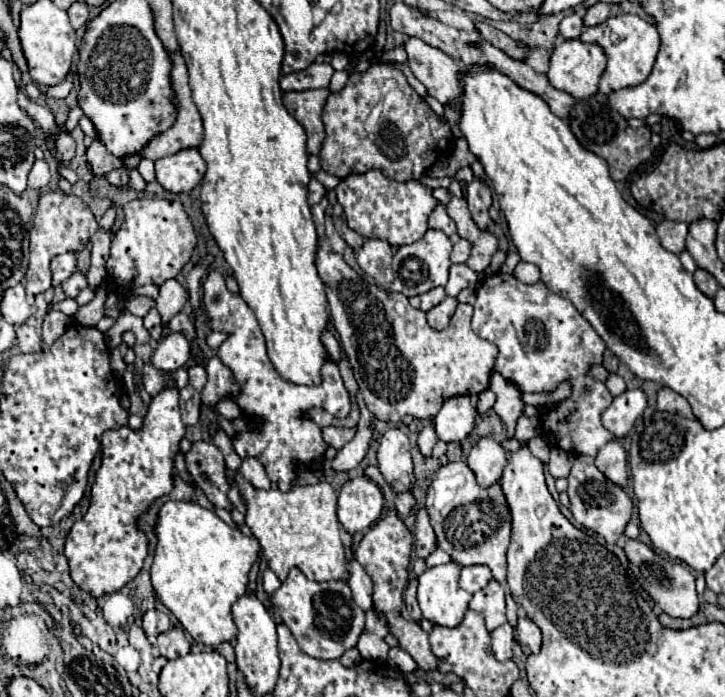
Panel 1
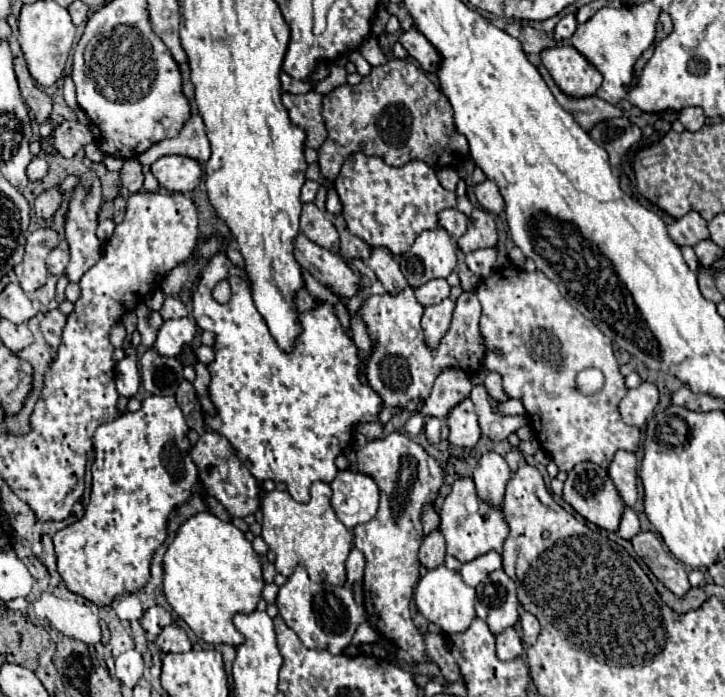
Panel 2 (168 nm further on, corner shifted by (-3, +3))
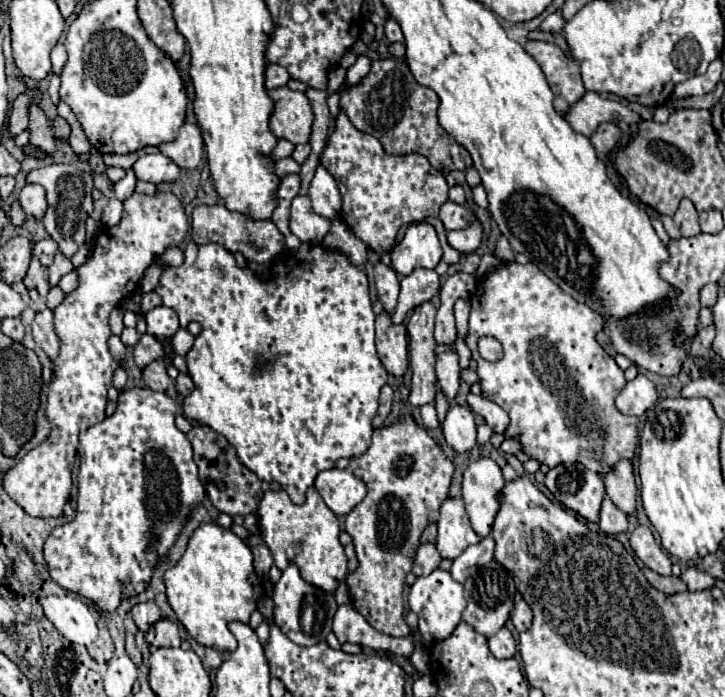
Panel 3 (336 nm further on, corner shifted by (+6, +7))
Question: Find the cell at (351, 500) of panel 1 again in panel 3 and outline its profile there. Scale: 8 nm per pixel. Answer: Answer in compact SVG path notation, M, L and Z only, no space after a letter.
M324 470L316 476L314 486L326 506L338 516L350 514L366 496L364 482L350 470Z

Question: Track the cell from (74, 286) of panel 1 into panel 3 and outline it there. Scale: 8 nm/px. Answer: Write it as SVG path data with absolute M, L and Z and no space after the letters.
M52 164L52 166L44 166L40 170L28 172L26 182L38 182L46 188L48 210L44 214L44 228L58 242L60 252L66 258L72 258L76 254L76 250L80 248L80 244L84 244L84 240L86 240L86 218L94 204L92 174L86 168L76 166L76 164Z

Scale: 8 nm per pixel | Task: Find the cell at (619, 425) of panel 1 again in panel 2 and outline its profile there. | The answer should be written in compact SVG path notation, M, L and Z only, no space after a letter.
M643 382L641 386L629 390L619 404L623 422L641 428L645 420L653 414L657 402L659 402L659 390L653 382Z

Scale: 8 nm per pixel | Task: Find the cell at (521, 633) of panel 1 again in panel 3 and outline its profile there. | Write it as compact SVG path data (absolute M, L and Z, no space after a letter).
M520 600L520 602L516 604L516 608L514 608L514 612L512 612L512 624L516 626L516 630L518 630L520 634L530 628L530 624L532 624L532 610L530 610L530 606L528 606L524 600Z

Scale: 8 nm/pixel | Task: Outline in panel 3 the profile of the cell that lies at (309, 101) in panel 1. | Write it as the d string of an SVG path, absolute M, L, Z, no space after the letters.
M288 86L268 90L274 100L274 114L270 116L270 130L278 138L286 138L292 144L308 144L312 132L312 106L306 94L294 92Z

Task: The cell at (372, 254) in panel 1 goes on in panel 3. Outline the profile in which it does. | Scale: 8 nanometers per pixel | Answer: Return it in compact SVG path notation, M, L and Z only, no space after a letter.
M376 260L372 266L374 266L374 282L376 282L378 298L380 298L382 306L384 306L384 310L394 312L396 300L398 300L398 292L400 292L398 276L390 266L386 266L380 260Z

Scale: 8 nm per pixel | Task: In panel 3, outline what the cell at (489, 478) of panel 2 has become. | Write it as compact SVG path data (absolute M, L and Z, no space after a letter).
M484 456L476 462L470 462L464 470L464 482L462 482L462 498L466 504L466 512L470 516L472 528L480 536L488 536L492 530L494 516L498 512L498 492L504 486L502 470L500 466Z

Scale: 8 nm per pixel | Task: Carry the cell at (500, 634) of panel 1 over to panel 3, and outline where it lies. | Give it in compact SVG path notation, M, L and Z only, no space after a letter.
M506 626L498 634L494 634L492 638L488 638L488 644L490 644L490 652L496 658L512 658L516 654L514 636L510 634L510 630Z

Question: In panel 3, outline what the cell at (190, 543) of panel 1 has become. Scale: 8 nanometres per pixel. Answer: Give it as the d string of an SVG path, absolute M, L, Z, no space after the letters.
M204 522L194 530L178 564L166 570L164 584L168 604L188 634L198 644L214 646L218 650L236 648L236 638L228 630L228 622L248 622L256 608L256 600L262 594L262 582L254 574L250 548L216 522Z

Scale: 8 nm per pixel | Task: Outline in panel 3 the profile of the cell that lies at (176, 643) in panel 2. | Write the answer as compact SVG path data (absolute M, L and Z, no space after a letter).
M158 620L150 626L148 634L146 634L146 642L154 648L160 648L160 646L172 646L172 648L178 648L180 646L180 634L178 634L178 626L172 622L172 620Z

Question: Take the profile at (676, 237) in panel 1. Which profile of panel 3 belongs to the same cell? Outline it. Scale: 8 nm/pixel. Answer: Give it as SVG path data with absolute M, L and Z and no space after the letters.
M682 200L678 212L674 214L674 224L682 232L682 236L690 238L700 234L700 224L698 224L698 212L690 200Z

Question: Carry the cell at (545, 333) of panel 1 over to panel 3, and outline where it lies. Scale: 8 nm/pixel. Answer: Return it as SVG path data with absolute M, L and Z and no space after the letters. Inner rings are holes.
M506 262L496 272L478 282L476 292L470 298L470 328L468 328L468 348L472 350L474 360L478 362L476 374L480 376L480 386L486 398L502 406L510 416L510 428L506 430L506 438L516 438L522 444L522 450L546 464L550 468L558 464L580 462L594 472L604 472L612 468L622 458L632 458L638 444L638 418L624 416L616 410L614 398L624 388L624 372L618 368L614 358L606 354L606 350L598 344L596 334L604 328L604 320L600 314L590 310L584 304L578 304L572 296L564 294L544 272L538 270L532 262L518 264ZM482 336L494 336L502 342L504 358L498 362L486 362L478 354L478 340ZM580 412L592 412L592 422L588 416L580 418ZM580 434L586 438L598 436L598 450L582 448Z

